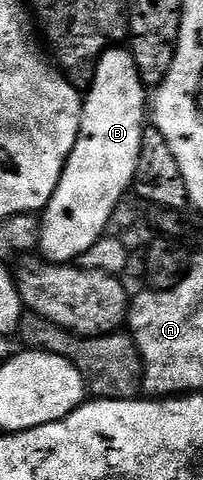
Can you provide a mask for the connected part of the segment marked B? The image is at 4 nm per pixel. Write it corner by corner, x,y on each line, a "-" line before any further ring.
124,47
108,48
107,51
101,55
98,64
96,64
96,74
92,80
92,85
86,90
86,96
82,101
84,110
80,116
80,130
78,131
78,139
74,143
74,151
70,151
70,159
62,171
62,179
58,183
58,187
54,191
50,203
42,210
40,244
38,249
49,262
72,263
82,255
82,251
90,251
90,247
94,247
94,243
99,237
105,236
104,228
106,227
106,223
110,220
110,215
114,214
114,207
117,206
118,201
133,188
136,180
136,168
138,167
138,151
142,147
142,135
146,128
146,93
144,97
144,92
146,92
146,86
138,75
138,67
136,66
136,61
133,59
131,52

